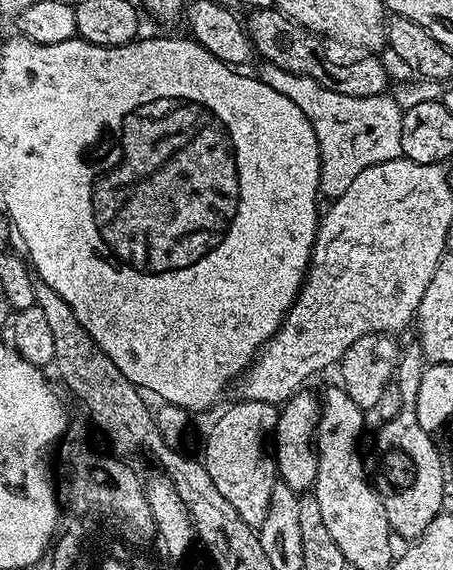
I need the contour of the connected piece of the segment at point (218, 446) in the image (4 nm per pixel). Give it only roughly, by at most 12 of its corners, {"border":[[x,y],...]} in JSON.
{"border":[[237,403],[203,453],[219,492],[259,528],[279,410]]}

